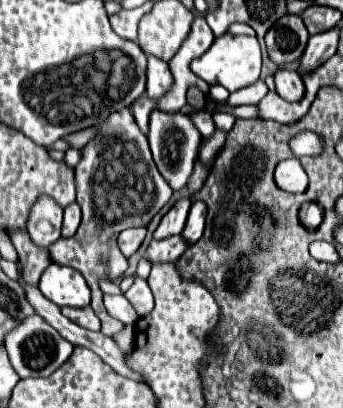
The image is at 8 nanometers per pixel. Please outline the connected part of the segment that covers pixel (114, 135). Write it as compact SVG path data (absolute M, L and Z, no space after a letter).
M130 109L112 113L112 117L100 123L98 129L100 137L96 137L92 145L84 147L82 161L76 165L76 203L82 207L82 223L74 237L58 239L50 247L50 257L54 263L66 267L72 265L72 269L82 273L88 287L92 289L90 307L102 321L102 333L114 337L124 329L124 323L108 315L102 303L98 279L116 279L126 271L128 261L116 245L118 233L128 227L148 225L152 217L168 203L172 189L158 173L152 161L148 139L140 133Z

